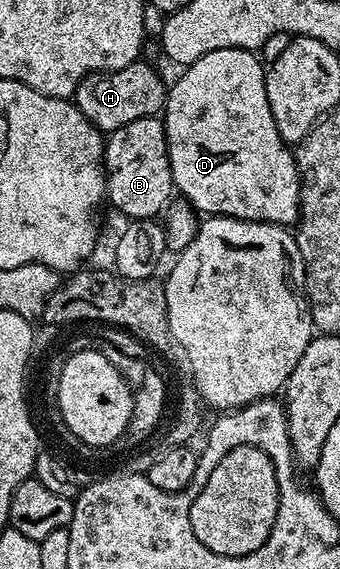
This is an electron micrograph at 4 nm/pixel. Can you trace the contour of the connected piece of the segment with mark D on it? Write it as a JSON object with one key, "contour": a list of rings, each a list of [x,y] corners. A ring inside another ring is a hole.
{"contour":[[[221,48],[217,52],[209,52],[201,56],[191,66],[182,71],[183,74],[175,83],[170,83],[167,100],[163,104],[161,117],[165,136],[167,137],[167,155],[171,165],[171,185],[179,190],[192,208],[203,216],[220,218],[240,218],[250,222],[274,222],[276,226],[290,227],[299,221],[299,170],[295,166],[295,155],[292,147],[284,142],[281,132],[277,132],[277,124],[273,120],[273,112],[269,108],[269,96],[265,92],[265,66],[252,51],[241,48]]]}

